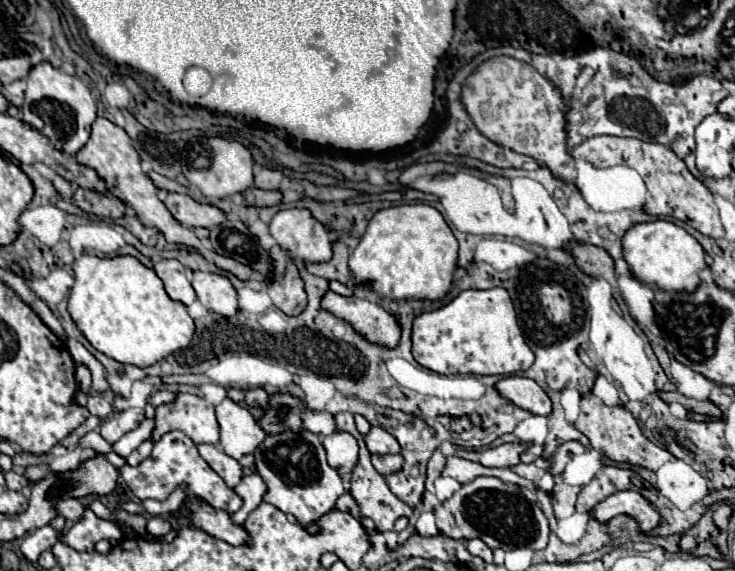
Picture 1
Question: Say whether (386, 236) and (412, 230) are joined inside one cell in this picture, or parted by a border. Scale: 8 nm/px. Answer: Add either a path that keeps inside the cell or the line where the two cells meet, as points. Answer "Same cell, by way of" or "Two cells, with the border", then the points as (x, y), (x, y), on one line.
Same cell, by way of (402, 234)

